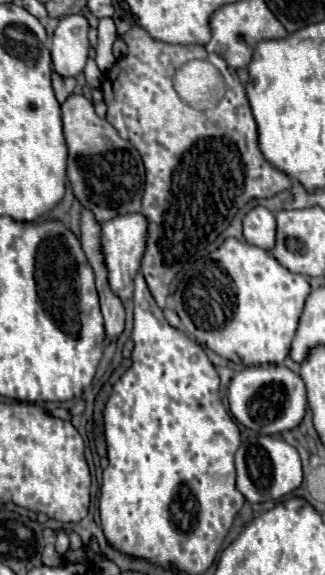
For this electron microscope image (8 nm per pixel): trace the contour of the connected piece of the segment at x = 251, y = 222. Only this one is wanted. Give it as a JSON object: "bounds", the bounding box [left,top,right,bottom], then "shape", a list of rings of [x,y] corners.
{"bounds":[244,207,276,251],"shape":[[[254,207],[244,217],[244,239],[260,249],[270,251],[276,241],[276,219],[264,207]]]}

